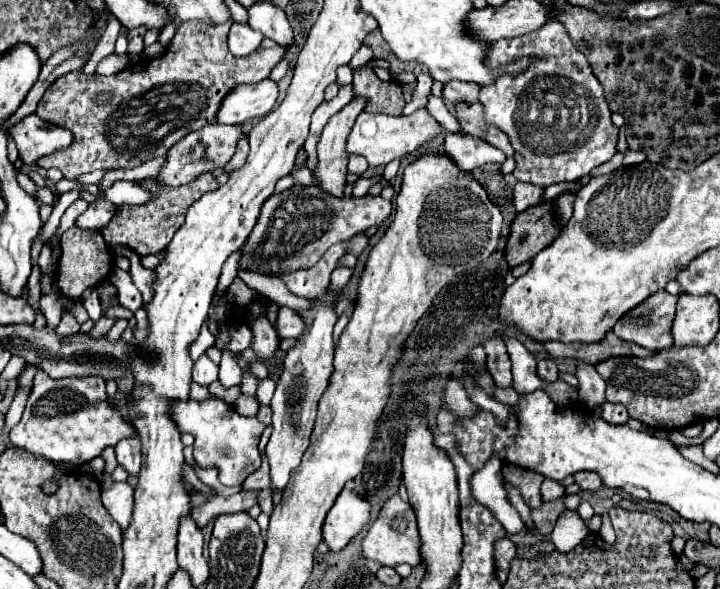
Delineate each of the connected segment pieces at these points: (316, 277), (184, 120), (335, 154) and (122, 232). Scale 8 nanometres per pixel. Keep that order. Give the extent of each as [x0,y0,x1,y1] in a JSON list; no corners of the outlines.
[[275,232,367,300],[37,18,289,180],[315,98,365,196],[103,174,217,256]]

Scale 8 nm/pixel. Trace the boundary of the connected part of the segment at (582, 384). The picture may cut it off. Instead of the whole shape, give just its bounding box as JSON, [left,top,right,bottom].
[575,360,605,408]

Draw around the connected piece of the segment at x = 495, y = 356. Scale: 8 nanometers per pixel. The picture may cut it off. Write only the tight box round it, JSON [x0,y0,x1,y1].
[481,336,513,388]

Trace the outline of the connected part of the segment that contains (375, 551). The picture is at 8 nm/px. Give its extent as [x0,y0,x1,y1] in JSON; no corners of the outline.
[361,496,421,568]

